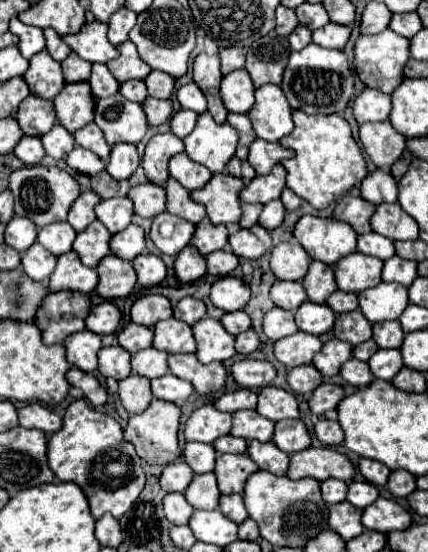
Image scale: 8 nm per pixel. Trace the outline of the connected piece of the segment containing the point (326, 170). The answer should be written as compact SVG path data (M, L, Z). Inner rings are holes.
M294 111L292 117L294 117L294 131L280 139L282 147L296 151L294 159L286 159L282 163L288 173L286 187L292 189L300 199L308 201L312 207L326 209L332 201L344 195L350 187L360 185L360 181L368 175L366 161L344 117L306 115L304 111Z

